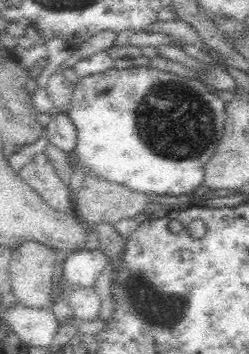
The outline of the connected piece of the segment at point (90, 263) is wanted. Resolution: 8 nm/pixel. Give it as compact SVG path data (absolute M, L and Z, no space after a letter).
M96 247L95 249L77 249L62 262L65 267L67 280L71 284L81 284L92 287L99 275L105 270L110 255L106 252L106 247Z

